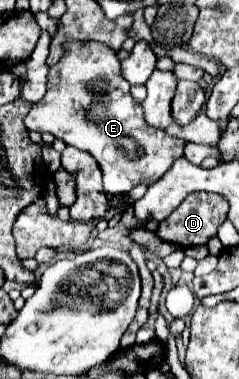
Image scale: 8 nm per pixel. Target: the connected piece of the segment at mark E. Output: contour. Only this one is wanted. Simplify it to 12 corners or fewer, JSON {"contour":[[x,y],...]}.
{"contour":[[67,44],[25,126],[89,152],[107,194],[185,140],[145,124],[115,50]]}

